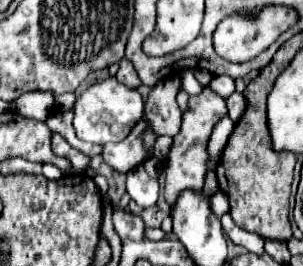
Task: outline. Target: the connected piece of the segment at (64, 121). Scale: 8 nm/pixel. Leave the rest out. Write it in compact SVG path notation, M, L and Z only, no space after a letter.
M54 106L44 122L46 122L46 126L48 126L52 132L64 136L66 142L68 142L72 148L76 148L76 150L80 150L80 152L84 152L84 154L88 154L88 156L102 154L102 146L98 146L98 144L86 144L86 142L82 142L82 140L76 138L74 130L72 130L72 112L70 112L70 110L60 110L58 106Z

